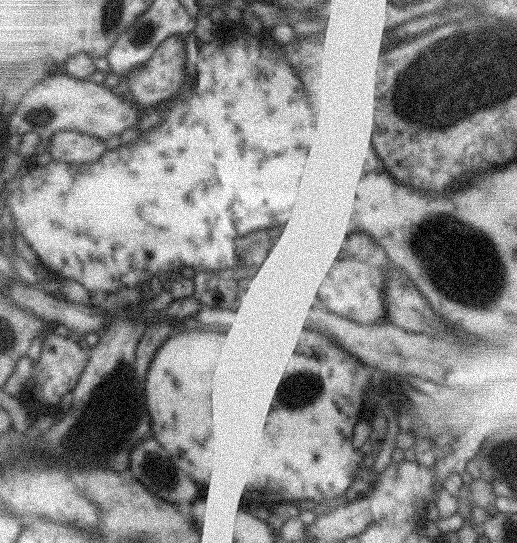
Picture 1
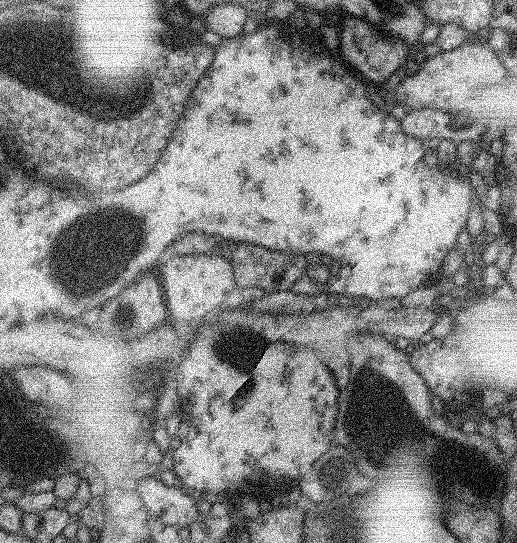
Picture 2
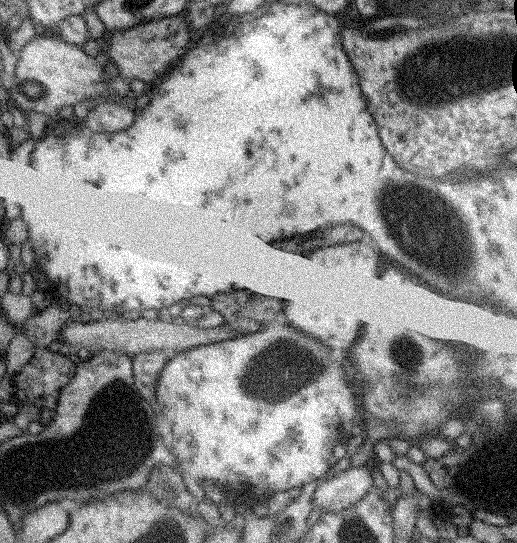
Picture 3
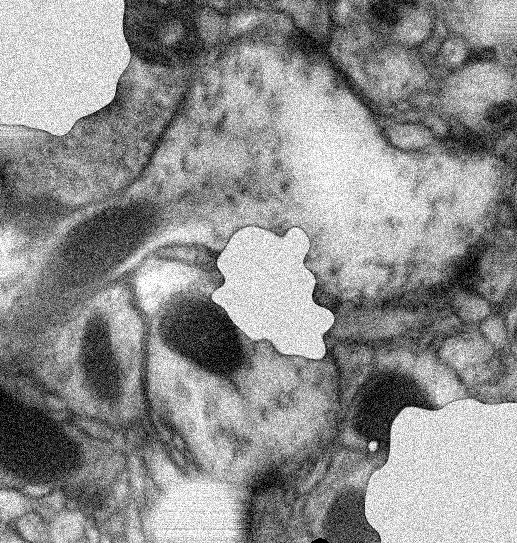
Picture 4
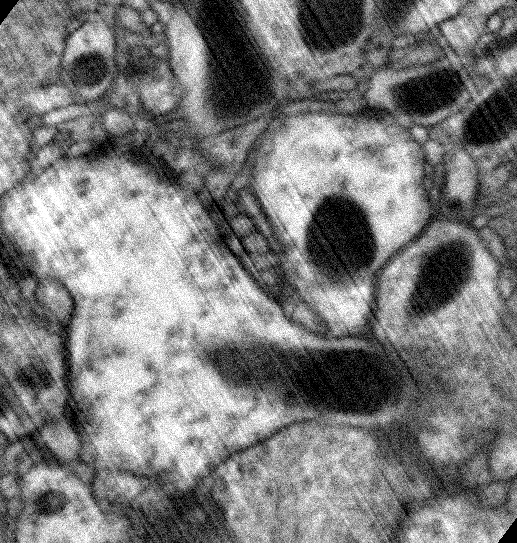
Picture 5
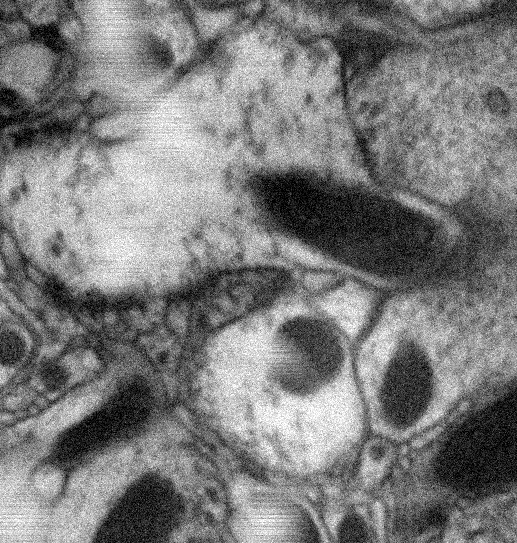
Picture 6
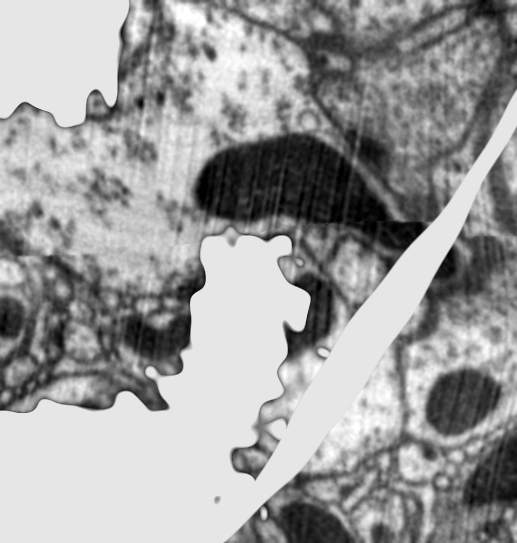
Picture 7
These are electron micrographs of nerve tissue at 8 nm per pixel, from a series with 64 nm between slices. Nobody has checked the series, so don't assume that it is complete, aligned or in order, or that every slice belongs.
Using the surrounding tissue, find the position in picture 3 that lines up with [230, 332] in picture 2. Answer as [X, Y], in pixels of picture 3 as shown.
[283, 359]

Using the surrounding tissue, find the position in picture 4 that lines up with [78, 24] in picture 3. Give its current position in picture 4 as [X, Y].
[445, 49]

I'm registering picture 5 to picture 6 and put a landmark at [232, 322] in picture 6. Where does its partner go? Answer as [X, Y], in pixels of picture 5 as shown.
[266, 213]

